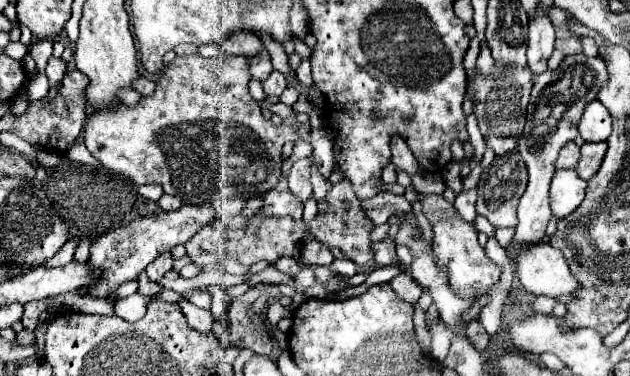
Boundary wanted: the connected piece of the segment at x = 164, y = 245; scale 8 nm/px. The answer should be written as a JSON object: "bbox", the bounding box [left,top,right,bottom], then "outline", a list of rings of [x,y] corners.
{"bbox":[90,204,216,298],"outline":[[[182,204],[178,210],[142,216],[142,218],[132,220],[130,224],[112,228],[108,234],[100,236],[90,248],[90,264],[104,270],[102,280],[98,284],[90,286],[90,294],[106,298],[108,292],[112,292],[116,286],[120,286],[132,278],[138,278],[138,274],[148,266],[148,262],[152,262],[156,256],[168,252],[176,244],[186,244],[196,234],[198,228],[212,222],[214,212],[216,212],[214,204],[200,204],[200,206]]]}

